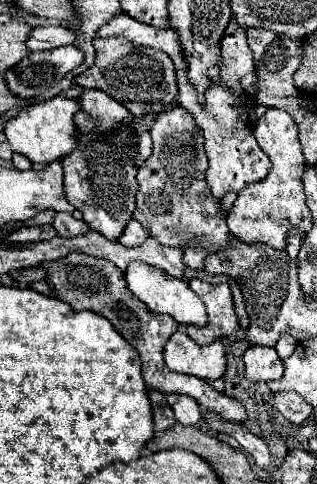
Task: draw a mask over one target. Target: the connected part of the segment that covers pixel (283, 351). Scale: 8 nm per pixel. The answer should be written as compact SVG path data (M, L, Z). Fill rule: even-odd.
M290 334L280 336L280 340L278 340L278 344L276 344L276 352L278 352L278 356L280 356L280 358L288 358L288 356L294 352L296 344L298 344L296 338L292 338Z

